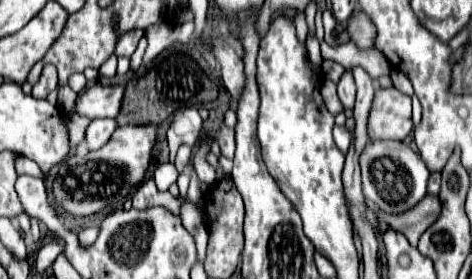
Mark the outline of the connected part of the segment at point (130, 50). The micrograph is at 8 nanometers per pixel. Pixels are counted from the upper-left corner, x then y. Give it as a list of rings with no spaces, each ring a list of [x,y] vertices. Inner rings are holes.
[[[130,30],[130,32],[122,34],[120,40],[118,40],[118,46],[116,46],[114,54],[116,54],[116,56],[126,56],[126,58],[130,58],[130,56],[134,54],[136,46],[138,46],[138,40],[140,40],[140,36],[138,36],[136,30]]]

